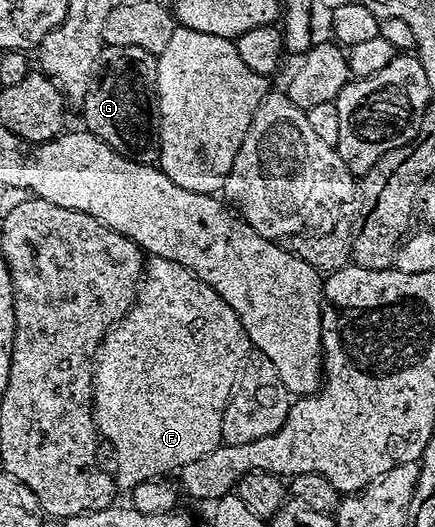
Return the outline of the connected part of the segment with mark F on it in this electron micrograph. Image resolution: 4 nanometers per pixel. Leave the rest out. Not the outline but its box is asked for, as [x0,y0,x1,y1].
[92,255,249,489]

